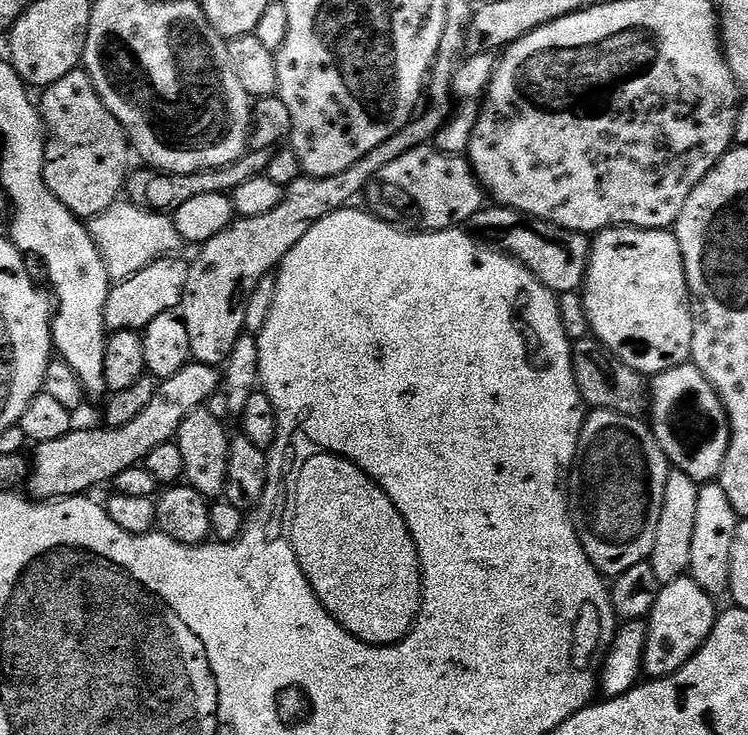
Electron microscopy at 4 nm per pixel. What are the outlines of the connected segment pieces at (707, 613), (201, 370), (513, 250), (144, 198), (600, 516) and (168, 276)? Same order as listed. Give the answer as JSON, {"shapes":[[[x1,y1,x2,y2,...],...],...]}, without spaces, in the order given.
{"shapes":[[[682,575,674,582,663,585,646,617,648,633,643,675,659,678,682,670,682,666,686,666,686,662,690,662,690,658,694,658,694,654,704,645,706,638,710,638,718,615,716,604,714,597,702,590,702,586,698,586,691,575]],[[190,362,178,374,163,381,154,394,154,402,121,428,84,428,67,432,54,442,46,442,35,449,36,457,30,460,30,475,26,488,37,501,66,500,70,496,83,496,91,493,91,488,99,484,115,481,118,474,127,468,135,468,147,461,151,452,175,441,176,431,184,419,195,408,207,405,214,393,221,391,222,372,219,367,210,364]],[[499,206,481,208,478,215,472,217,470,224,477,228,477,233,493,232,500,239,499,247,532,271,551,292,575,292,588,275,590,240,583,232,559,228,513,208]],[[257,148,245,152,238,162,230,162,230,166,211,168,205,172,194,174,174,174,159,170,133,171,126,181,126,196,133,204,140,208,147,208,149,212,175,214,178,206,190,202,190,198,199,198,202,194,231,194,242,182,250,182,250,178,267,173,273,149]],[[589,411,580,431,576,460,568,478,568,506,572,509,572,521,578,538,590,562,608,578,621,576,630,570,630,566,643,564,651,557,658,518,662,514,662,494,666,490,670,465,658,442,646,438,650,428,642,421,643,419,623,416,617,412]],[[180,256,161,257,150,266,138,270,128,280,121,280,109,291,104,307,104,326,109,333,130,330,140,332,159,314,175,311,182,303,188,265]]]}

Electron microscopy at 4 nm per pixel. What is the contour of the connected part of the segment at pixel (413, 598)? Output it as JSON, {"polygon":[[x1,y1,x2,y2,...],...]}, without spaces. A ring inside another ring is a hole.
{"polygon":[[320,456,312,459,304,468,300,477,300,512,296,512,296,551,300,552,300,560,304,560,304,569,308,576,312,576,312,584,316,584,316,592,320,592,320,606,327,610,328,615,336,619,349,632,351,636,357,636,362,643,366,640,394,640,397,644,404,639,416,623,416,615,420,613,422,599,422,581,420,579,420,559,414,538,394,502,369,478,360,468,349,467,349,464,341,463,341,460,329,459,329,456]]}

